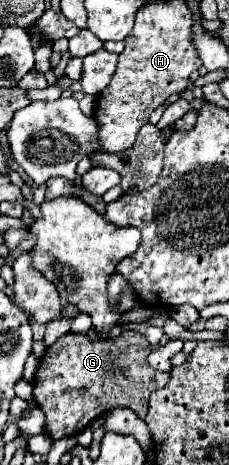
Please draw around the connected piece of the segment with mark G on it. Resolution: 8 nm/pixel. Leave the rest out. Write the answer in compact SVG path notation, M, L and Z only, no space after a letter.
M133 330L121 332L117 338L109 338L109 340L91 340L87 334L75 334L75 332L61 336L43 354L43 360L37 368L33 382L35 402L45 414L45 434L51 436L53 440L75 436L91 420L103 416L113 408L131 408L139 418L145 418L149 394L157 388L163 388L169 382L169 372L159 372L147 364L149 354L151 354L151 344L143 334Z

